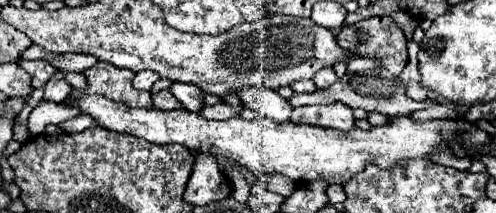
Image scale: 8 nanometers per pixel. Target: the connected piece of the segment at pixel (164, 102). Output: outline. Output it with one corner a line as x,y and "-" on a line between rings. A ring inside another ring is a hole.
170,90
152,92
152,102
160,110
176,110
176,108
180,108
180,102
174,98
174,94

